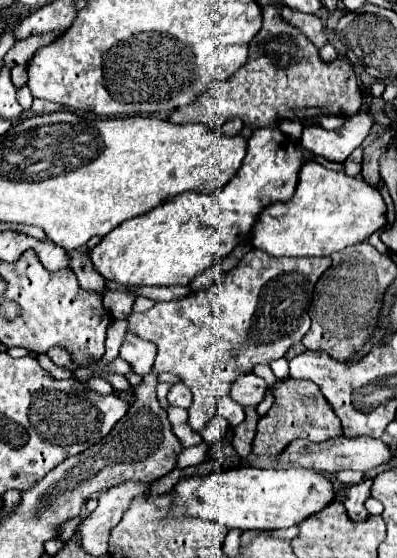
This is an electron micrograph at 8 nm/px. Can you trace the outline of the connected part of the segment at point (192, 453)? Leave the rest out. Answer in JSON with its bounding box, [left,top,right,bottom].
[175,442,209,468]

